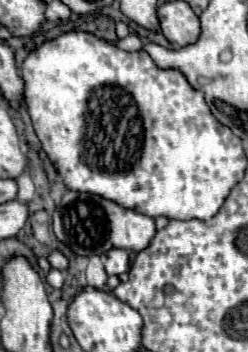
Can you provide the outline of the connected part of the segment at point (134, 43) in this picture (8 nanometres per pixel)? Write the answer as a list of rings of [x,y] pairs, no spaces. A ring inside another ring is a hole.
[[[129,34],[127,37],[123,39],[117,39],[112,43],[117,47],[129,52],[143,50],[144,46],[142,40],[135,34]]]

